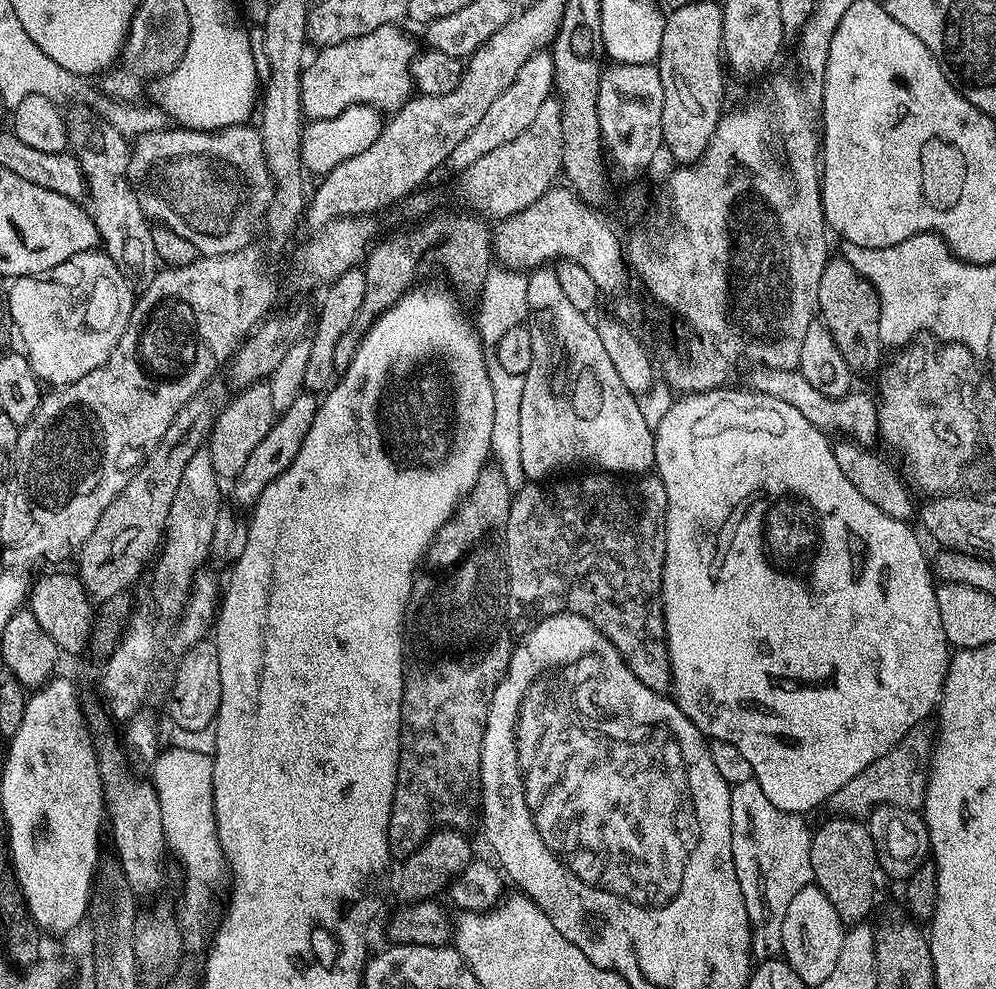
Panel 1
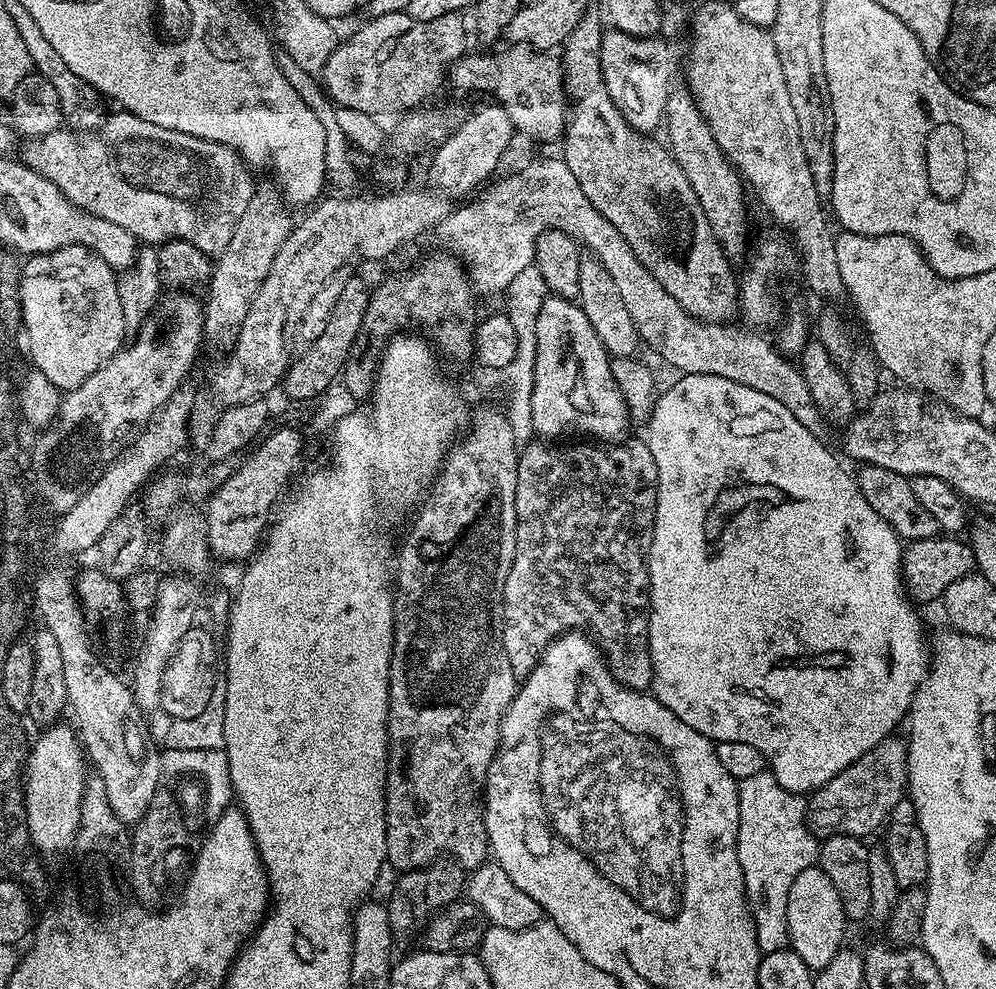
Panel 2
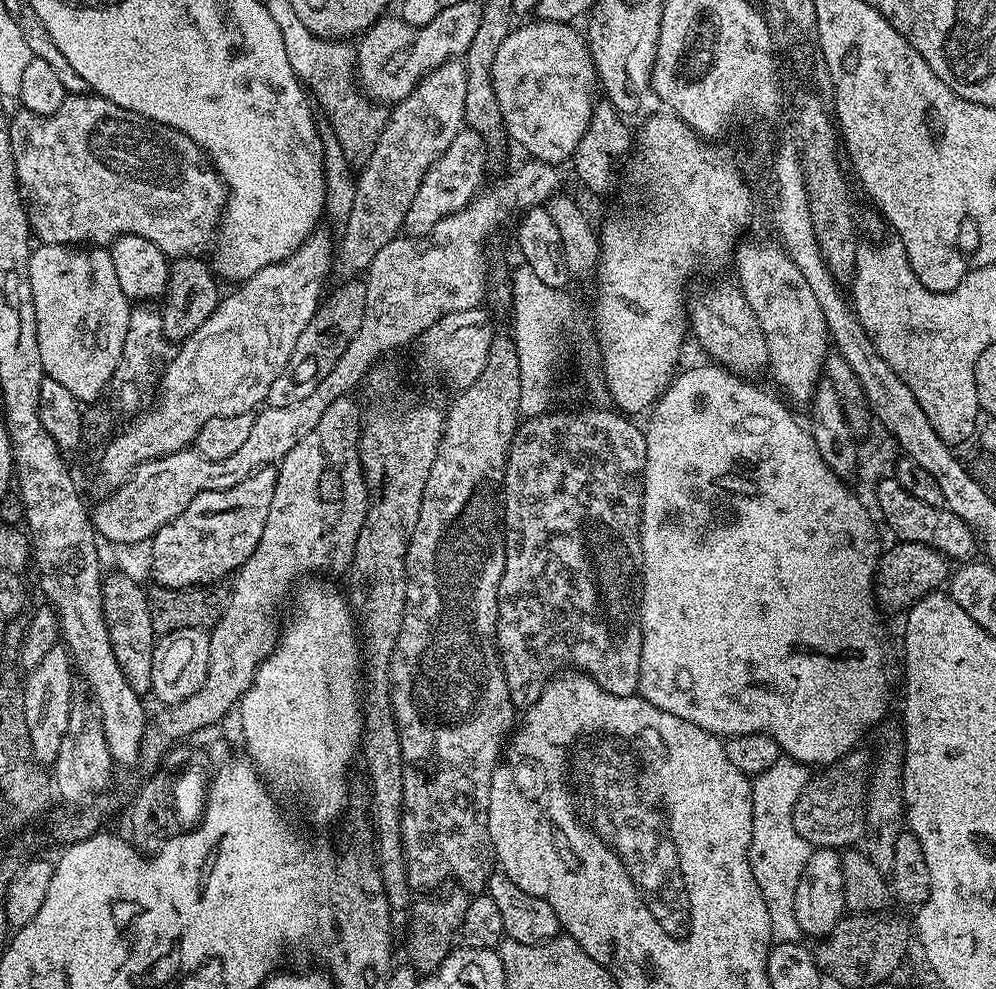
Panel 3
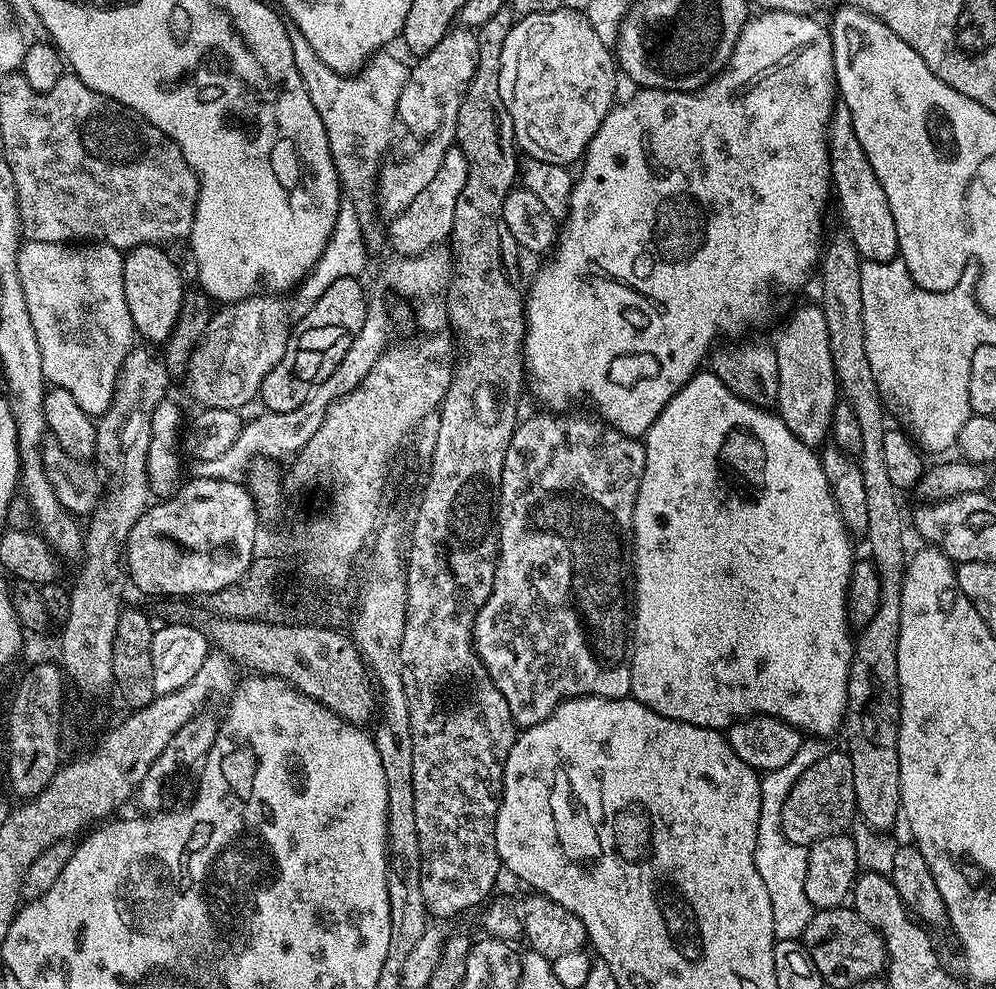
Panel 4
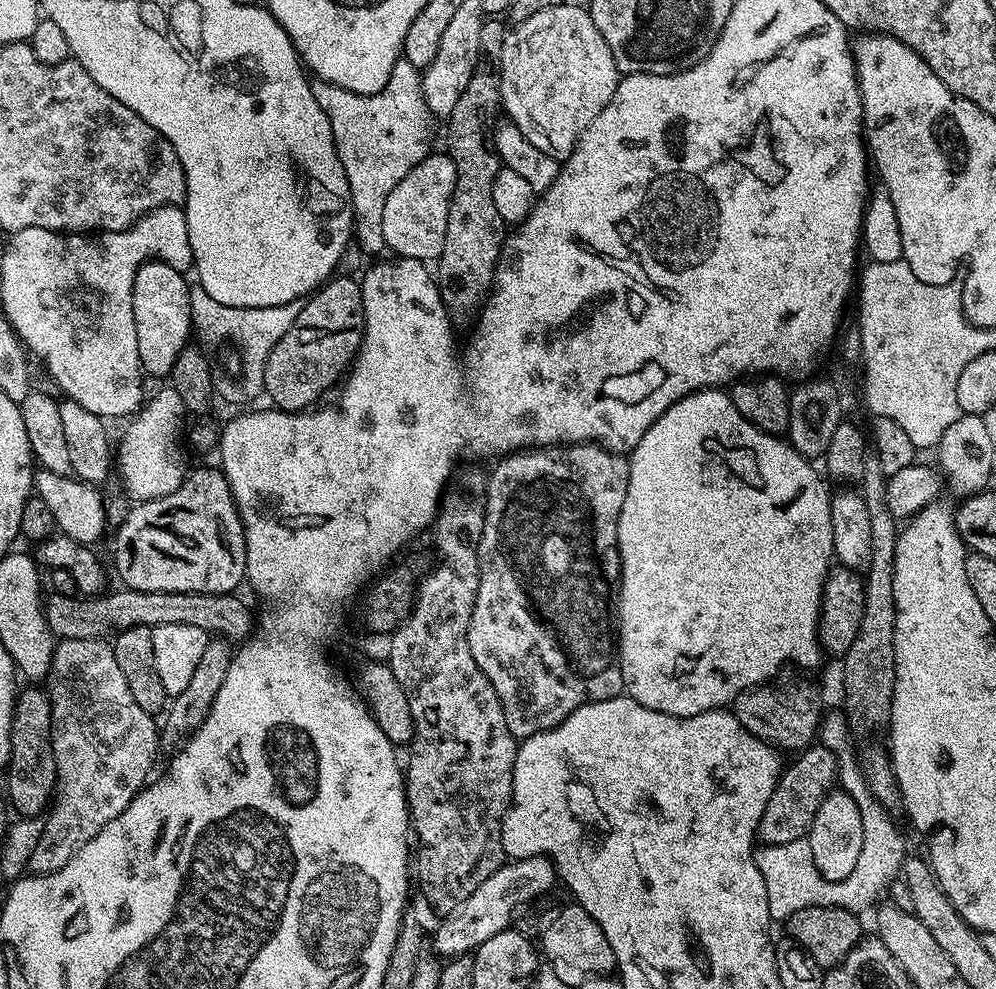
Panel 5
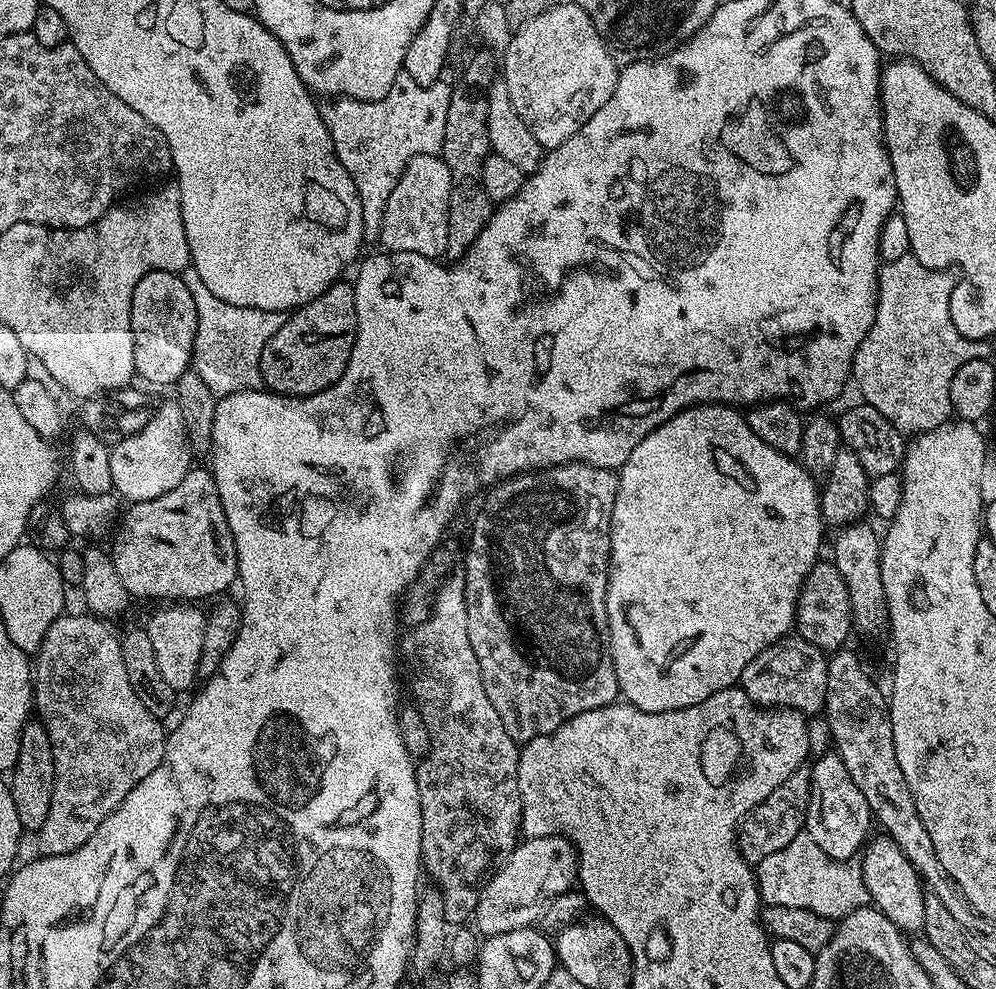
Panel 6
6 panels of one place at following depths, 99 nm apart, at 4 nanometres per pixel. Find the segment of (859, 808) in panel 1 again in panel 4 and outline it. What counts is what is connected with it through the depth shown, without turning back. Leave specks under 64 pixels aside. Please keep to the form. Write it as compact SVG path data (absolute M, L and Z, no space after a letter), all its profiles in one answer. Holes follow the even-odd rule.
M834 750L826 754L826 758L818 758L810 770L803 772L786 794L786 802L778 809L778 816L782 834L795 844L811 846L827 836L847 833L852 819L855 821L858 816L854 798L854 766L847 751Z

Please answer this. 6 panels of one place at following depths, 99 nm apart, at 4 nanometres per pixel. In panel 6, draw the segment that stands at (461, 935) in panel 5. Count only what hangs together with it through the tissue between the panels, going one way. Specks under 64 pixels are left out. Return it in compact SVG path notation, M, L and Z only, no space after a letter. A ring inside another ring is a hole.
M524 838L516 845L510 858L484 888L476 907L474 928L481 937L506 934L510 930L533 927L543 916L548 903L558 894L569 891L578 880L578 857L571 840L567 838Z

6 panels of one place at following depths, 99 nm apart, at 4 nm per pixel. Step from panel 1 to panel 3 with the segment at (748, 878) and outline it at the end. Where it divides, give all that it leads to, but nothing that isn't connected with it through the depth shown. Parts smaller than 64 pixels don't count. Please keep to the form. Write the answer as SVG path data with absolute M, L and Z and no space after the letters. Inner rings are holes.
M781 758L762 774L751 781L752 785L752 833L748 861L762 890L762 899L766 902L766 914L770 914L770 934L778 944L795 944L802 933L798 918L794 918L794 893L798 891L798 878L810 862L812 845L794 830L794 806L802 794L805 784L810 779L809 765L800 764L797 760Z

